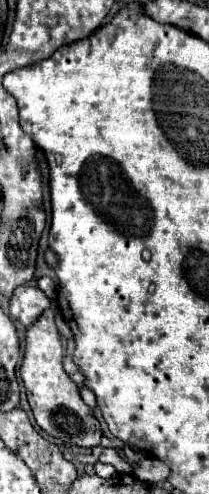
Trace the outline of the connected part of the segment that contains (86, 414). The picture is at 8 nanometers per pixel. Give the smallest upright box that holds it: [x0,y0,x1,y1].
[20,305,102,448]

